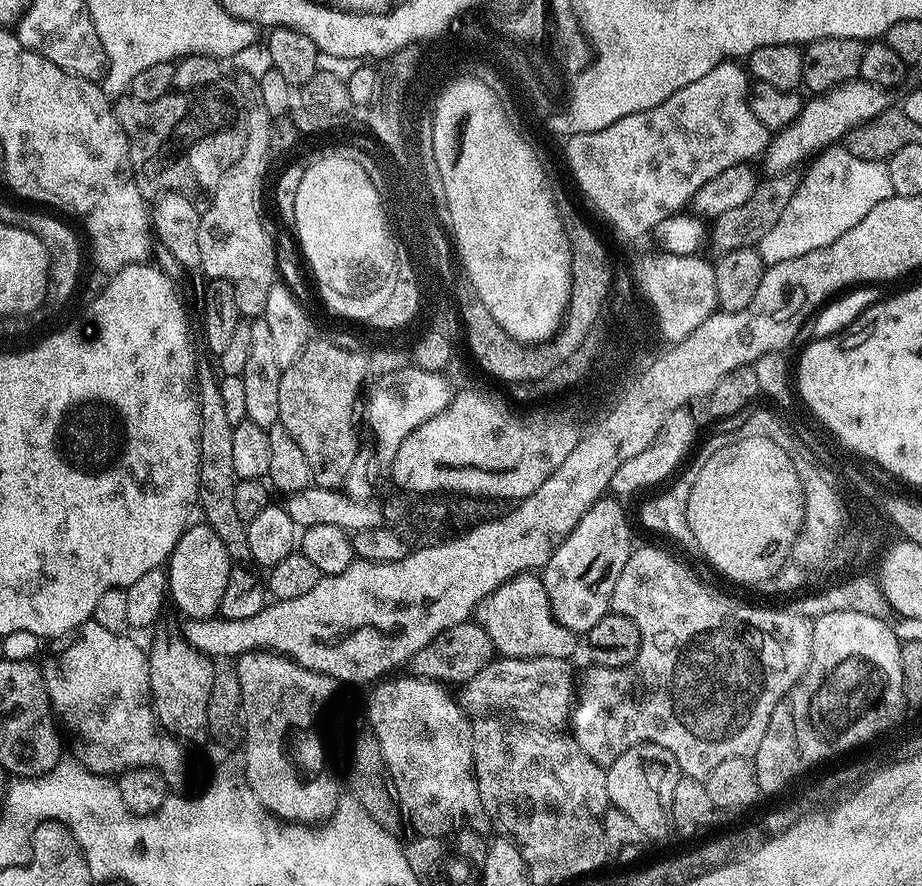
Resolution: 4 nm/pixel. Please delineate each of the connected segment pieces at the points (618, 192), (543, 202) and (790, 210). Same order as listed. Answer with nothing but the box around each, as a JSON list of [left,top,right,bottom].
[[564,63,770,240],[430,79,571,341],[758,146,894,266]]

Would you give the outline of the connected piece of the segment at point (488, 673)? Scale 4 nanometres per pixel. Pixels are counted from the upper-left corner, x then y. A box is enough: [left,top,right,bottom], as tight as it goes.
[460,656,576,732]

